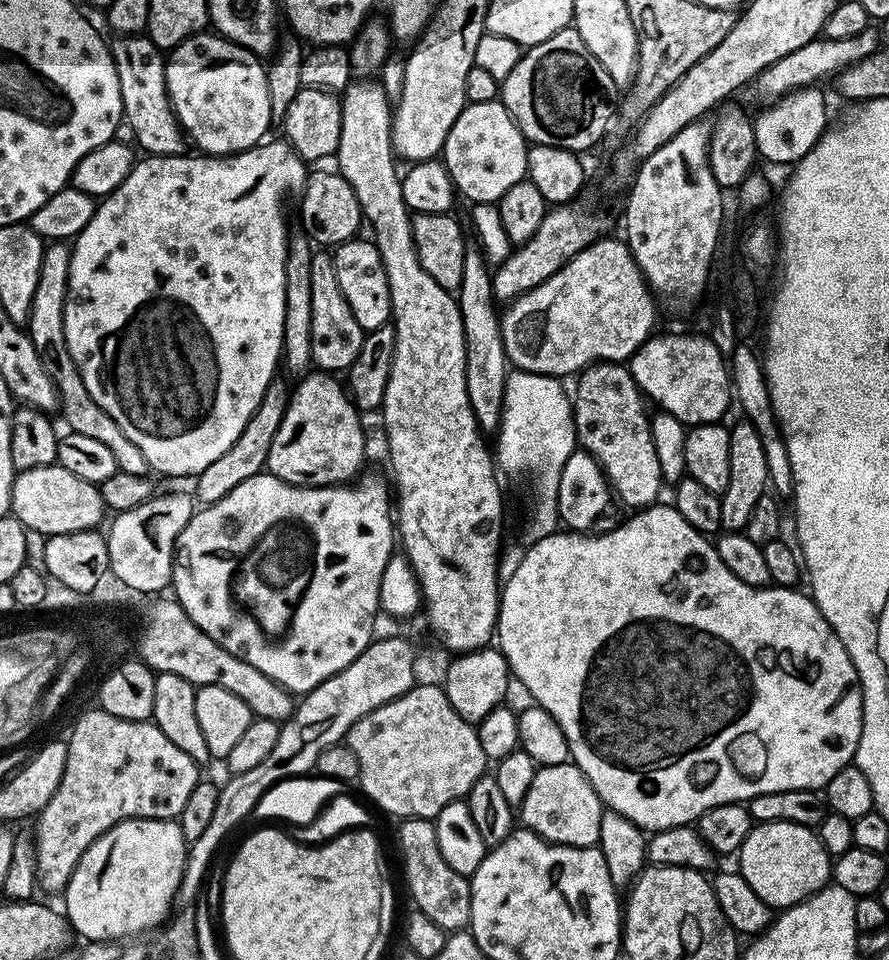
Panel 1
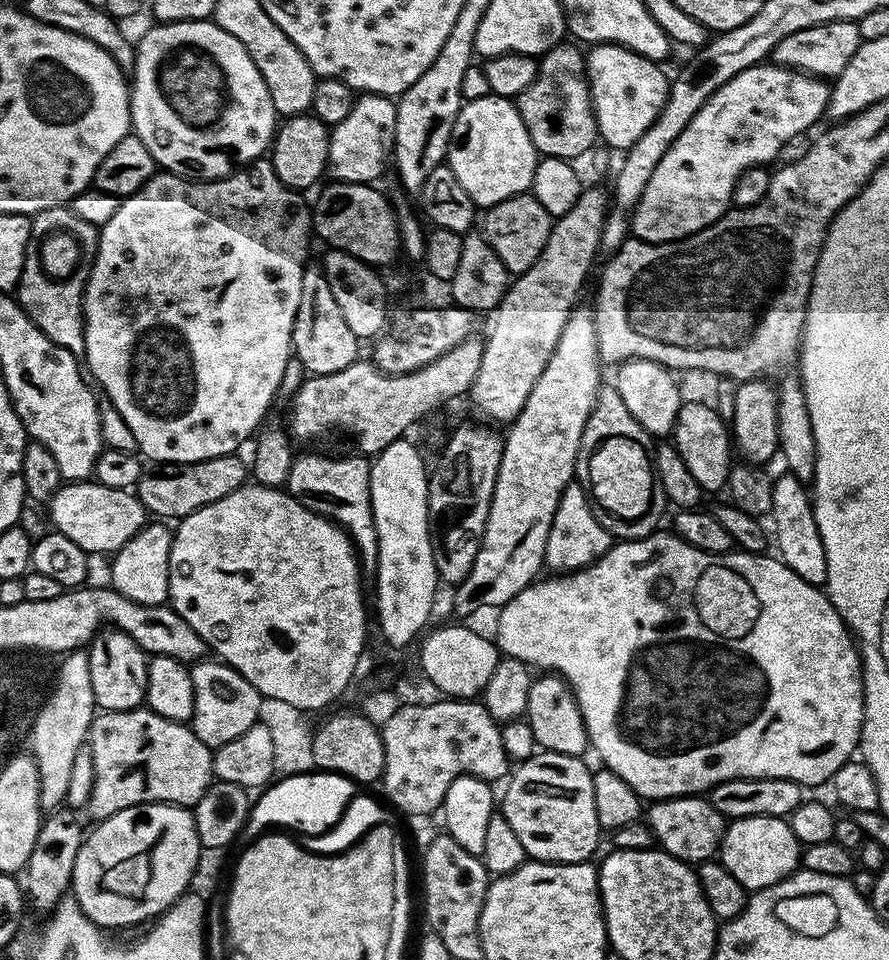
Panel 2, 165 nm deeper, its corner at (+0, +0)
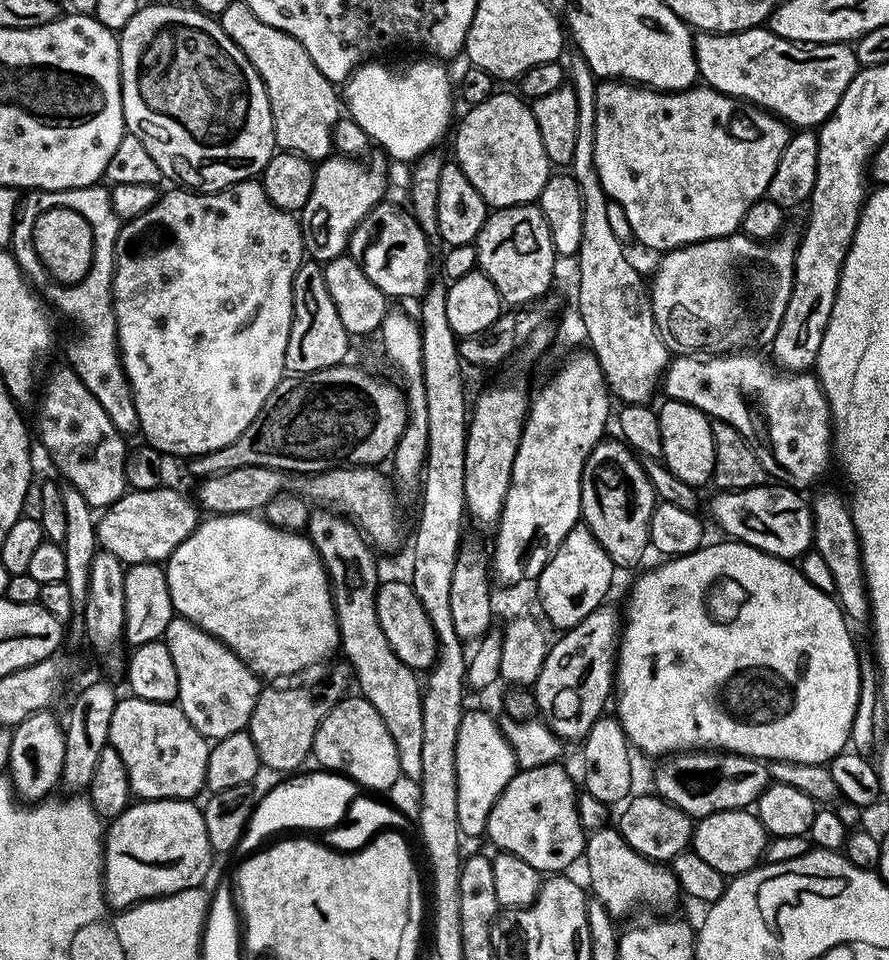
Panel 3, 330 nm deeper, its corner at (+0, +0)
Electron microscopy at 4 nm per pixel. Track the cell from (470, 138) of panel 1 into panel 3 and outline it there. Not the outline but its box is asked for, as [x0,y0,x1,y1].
[455,91,550,209]

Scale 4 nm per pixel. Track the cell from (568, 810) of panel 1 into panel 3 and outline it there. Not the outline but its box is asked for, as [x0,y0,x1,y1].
[487,763,586,874]

